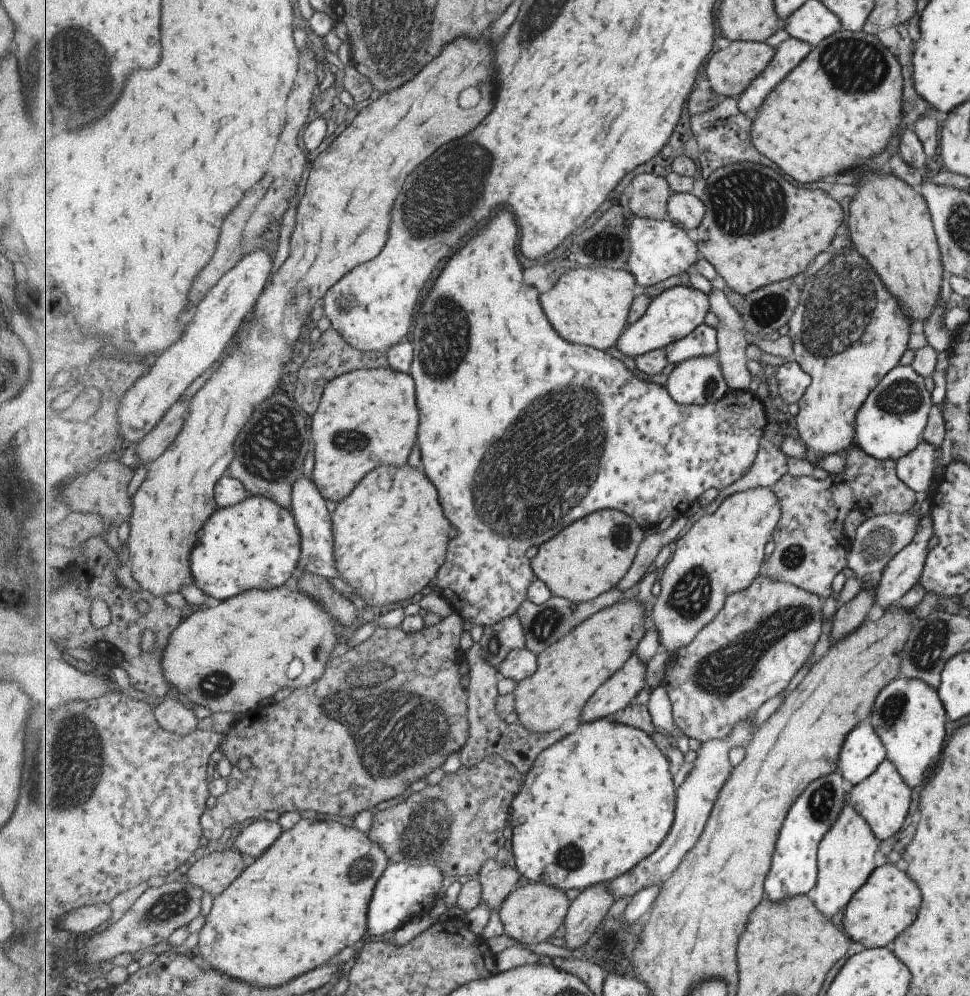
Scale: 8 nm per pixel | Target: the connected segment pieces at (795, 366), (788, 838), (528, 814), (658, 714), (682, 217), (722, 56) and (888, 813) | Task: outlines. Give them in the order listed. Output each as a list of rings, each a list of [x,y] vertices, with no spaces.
[[[797,361],[785,362],[778,367],[776,379],[779,397],[787,404],[799,403],[810,382],[810,376],[807,376]]]
[[[836,770],[829,775],[812,780],[797,802],[791,806],[783,828],[779,830],[779,838],[777,838],[775,854],[773,854],[775,864],[773,864],[771,876],[767,878],[767,896],[771,898],[771,902],[795,898],[813,888],[817,876],[815,868],[817,844],[823,838],[823,834],[829,831],[831,824],[838,819],[839,812],[842,812],[843,800],[845,800],[841,775],[842,773]]]
[[[606,718],[593,720],[593,722],[578,722],[570,726],[569,734],[553,746],[547,747],[534,763],[534,766],[524,778],[523,788],[511,802],[511,824],[515,836],[512,836],[513,854],[516,866],[520,873],[529,881],[543,882],[549,886],[555,886],[561,891],[579,890],[585,891],[587,888],[611,882],[621,875],[633,870],[639,863],[642,863],[648,856],[654,854],[655,850],[663,844],[667,836],[674,828],[676,818],[675,798],[678,798],[678,790],[675,788],[675,780],[671,774],[672,764],[663,752],[657,748],[657,744],[651,739],[649,734],[635,726],[609,721]]]
[[[663,684],[652,692],[646,705],[649,707],[653,722],[659,729],[664,730],[672,740],[684,735],[684,732],[676,725],[669,691]]]
[[[672,192],[668,202],[668,216],[675,224],[690,233],[701,226],[707,212],[705,204],[695,194]]]
[[[735,40],[711,56],[705,72],[711,89],[722,98],[742,95],[759,74],[769,67],[777,49],[763,42]]]
[[[885,758],[865,780],[852,785],[849,791],[849,802],[855,808],[855,812],[859,812],[859,816],[863,820],[867,820],[871,834],[877,838],[878,842],[883,842],[889,836],[893,836],[903,824],[907,815],[907,808],[909,808],[910,795],[911,788],[903,784],[895,766]]]

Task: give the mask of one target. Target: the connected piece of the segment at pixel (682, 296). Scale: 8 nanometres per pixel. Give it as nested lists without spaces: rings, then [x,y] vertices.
[[[675,286],[654,298],[647,312],[631,326],[627,325],[621,338],[617,341],[617,349],[632,359],[654,350],[665,349],[687,338],[705,322],[709,314],[709,296],[692,286]]]

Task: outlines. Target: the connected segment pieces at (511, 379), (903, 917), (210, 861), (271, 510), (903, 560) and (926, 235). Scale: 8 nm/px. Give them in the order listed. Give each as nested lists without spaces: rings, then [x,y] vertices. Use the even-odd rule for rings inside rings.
[[[503,210],[499,216],[495,216],[495,220],[491,220],[491,224],[479,236],[475,236],[461,252],[457,252],[449,260],[447,268],[443,270],[443,276],[439,276],[439,280],[433,286],[433,292],[423,302],[423,308],[419,308],[417,316],[419,324],[415,326],[413,332],[415,360],[410,375],[414,376],[417,382],[416,397],[421,410],[418,432],[421,462],[425,464],[426,475],[431,476],[431,482],[438,488],[439,500],[454,529],[451,546],[448,547],[447,562],[438,574],[438,590],[451,608],[460,613],[465,621],[484,628],[495,626],[497,622],[518,614],[519,606],[528,599],[527,590],[531,582],[537,579],[531,566],[531,559],[527,556],[527,550],[531,546],[541,547],[567,526],[600,510],[613,509],[626,512],[631,518],[638,520],[646,532],[657,528],[669,517],[678,518],[685,515],[685,512],[689,512],[691,506],[705,494],[705,490],[714,488],[718,492],[729,488],[730,484],[739,482],[749,472],[753,463],[757,462],[765,426],[770,424],[767,407],[753,392],[731,389],[721,400],[712,401],[705,406],[679,404],[666,386],[637,378],[621,359],[611,356],[609,352],[571,344],[551,326],[551,321],[543,312],[539,290],[535,286],[525,284],[523,268],[517,258],[517,242],[519,242],[517,222],[511,212]],[[527,488],[535,488],[535,492],[531,492],[527,500],[519,502],[519,494],[527,494]],[[503,500],[515,502],[503,508]]]
[[[884,863],[871,871],[866,882],[846,905],[842,920],[843,930],[847,932],[847,936],[851,936],[853,942],[859,942],[866,949],[885,947],[915,920],[919,902],[921,894],[917,884],[897,866]]]
[[[212,846],[205,855],[192,865],[186,875],[187,882],[203,888],[216,897],[223,894],[247,868],[246,858],[239,850],[222,850]]]
[[[250,494],[241,504],[231,508],[219,507],[218,510],[201,528],[197,546],[191,554],[193,578],[205,594],[209,594],[213,601],[220,602],[231,600],[234,596],[247,592],[249,588],[273,590],[292,582],[299,558],[302,557],[302,534],[291,509],[266,496]]]
[[[927,510],[917,522],[919,524],[915,524],[917,532],[913,540],[890,558],[883,573],[879,574],[873,604],[881,606],[881,610],[896,606],[897,600],[913,588],[921,576],[928,551],[927,543],[933,536],[931,510]]]
[[[865,170],[855,182],[855,188],[855,194],[848,205],[847,232],[850,242],[853,248],[867,260],[867,264],[879,276],[885,290],[893,296],[897,306],[905,312],[905,316],[917,328],[918,323],[923,322],[931,314],[931,310],[937,306],[943,271],[926,202],[919,192],[915,192],[913,187],[899,180],[897,176],[893,176],[890,171],[887,174],[881,174],[881,172]]]

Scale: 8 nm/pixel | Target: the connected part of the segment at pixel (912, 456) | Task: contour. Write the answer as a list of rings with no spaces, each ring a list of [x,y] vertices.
[[[917,442],[917,446],[895,460],[897,478],[915,492],[930,492],[936,451],[929,442]]]

